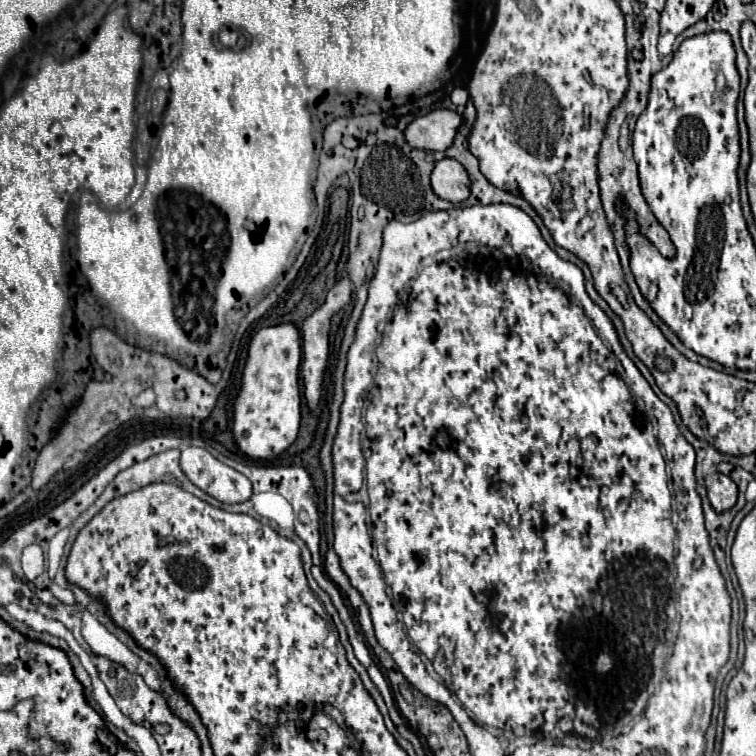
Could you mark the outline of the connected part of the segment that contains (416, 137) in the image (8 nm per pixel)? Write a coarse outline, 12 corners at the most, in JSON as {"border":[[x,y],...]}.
{"border":[[434,109],[404,129],[414,149],[446,151],[462,117]]}

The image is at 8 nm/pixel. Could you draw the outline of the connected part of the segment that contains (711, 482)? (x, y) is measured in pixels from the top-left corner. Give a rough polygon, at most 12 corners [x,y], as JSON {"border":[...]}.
{"border":[[722,473],[706,477],[708,499],[714,511],[734,507],[736,483]]}

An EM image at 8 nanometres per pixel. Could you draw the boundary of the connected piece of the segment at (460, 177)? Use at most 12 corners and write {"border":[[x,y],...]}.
{"border":[[442,159],[432,171],[440,199],[460,203],[470,179],[456,159]]}

